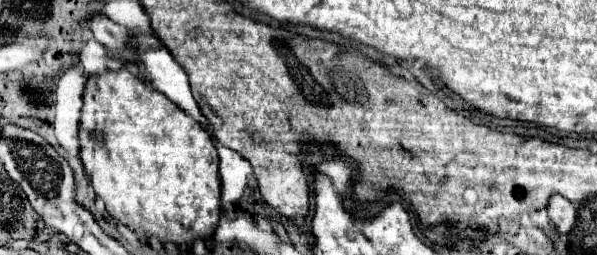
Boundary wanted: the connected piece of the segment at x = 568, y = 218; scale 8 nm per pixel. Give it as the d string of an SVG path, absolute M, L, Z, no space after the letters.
M552 195L548 203L548 217L560 235L568 235L576 223L576 205L562 195Z

